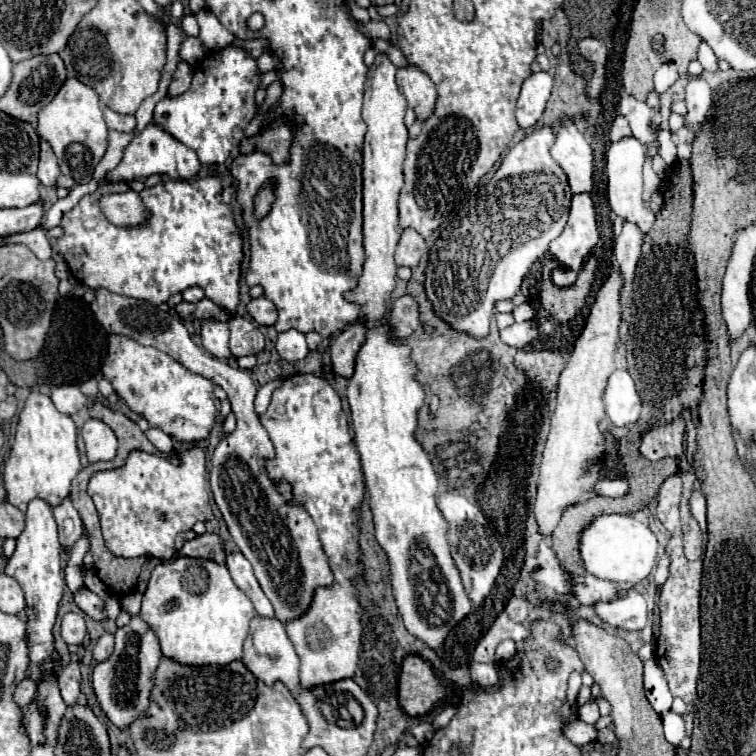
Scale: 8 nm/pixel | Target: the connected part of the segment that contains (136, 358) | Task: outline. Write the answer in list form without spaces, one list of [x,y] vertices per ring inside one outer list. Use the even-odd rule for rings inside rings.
[[[112,334],[102,374],[110,380],[120,398],[126,400],[134,412],[144,416],[150,426],[160,428],[180,442],[198,442],[210,434],[218,412],[212,394],[214,384],[208,378],[186,370],[168,354],[152,346],[142,346],[128,336]]]

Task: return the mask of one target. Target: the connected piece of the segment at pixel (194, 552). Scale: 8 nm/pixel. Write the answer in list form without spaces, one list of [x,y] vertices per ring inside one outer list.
[[[202,534],[202,536],[196,536],[194,540],[186,542],[182,548],[182,556],[206,558],[206,560],[214,560],[218,564],[226,564],[224,544],[216,534]]]

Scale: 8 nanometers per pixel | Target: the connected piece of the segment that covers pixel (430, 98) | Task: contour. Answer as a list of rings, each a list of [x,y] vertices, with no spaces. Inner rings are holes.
[[[414,66],[398,70],[396,80],[398,80],[398,88],[402,88],[402,94],[406,96],[408,108],[414,110],[416,118],[420,122],[430,118],[434,114],[434,104],[438,98],[434,82]]]

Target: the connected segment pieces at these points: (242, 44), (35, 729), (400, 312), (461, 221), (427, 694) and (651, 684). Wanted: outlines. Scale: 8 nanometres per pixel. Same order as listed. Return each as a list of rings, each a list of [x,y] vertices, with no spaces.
[[[234,40],[232,44],[236,48],[246,48],[246,52],[250,52],[250,56],[254,58],[258,58],[266,50],[266,40]]]
[[[32,702],[30,706],[26,706],[28,714],[26,714],[26,732],[30,736],[32,744],[40,744],[44,740],[42,728],[44,728],[44,720],[42,720],[42,712],[38,712],[38,704]]]
[[[402,296],[394,300],[390,310],[390,324],[396,338],[408,338],[420,326],[420,306],[414,296]]]
[[[550,128],[532,130],[530,134],[526,134],[526,138],[524,138],[522,142],[518,142],[514,148],[510,148],[508,154],[504,156],[500,168],[498,168],[496,174],[492,176],[492,180],[490,180],[484,188],[480,188],[480,192],[470,200],[470,204],[466,204],[466,206],[462,208],[462,212],[458,214],[458,220],[452,220],[452,222],[440,232],[436,244],[434,244],[432,250],[430,250],[430,262],[428,262],[428,268],[426,268],[426,294],[428,294],[428,298],[430,298],[430,302],[432,302],[434,310],[436,310],[436,314],[438,314],[442,320],[446,320],[450,326],[454,326],[456,330],[460,330],[460,332],[468,332],[468,334],[472,334],[474,338],[484,338],[484,336],[488,334],[488,328],[490,328],[490,318],[494,316],[494,302],[498,302],[498,300],[510,300],[510,298],[520,290],[522,280],[524,280],[524,276],[528,274],[530,266],[532,266],[540,256],[544,256],[544,254],[548,252],[548,244],[550,244],[550,242],[564,230],[564,226],[566,226],[568,212],[570,212],[570,198],[572,198],[572,192],[570,192],[570,186],[568,186],[566,174],[562,172],[562,168],[560,168],[560,166],[552,160],[552,156],[550,156],[550,148],[552,148],[552,144],[554,144],[554,138],[556,138],[556,134],[554,134],[554,130],[550,130]]]
[[[408,656],[404,660],[398,684],[398,698],[404,712],[424,716],[448,696],[448,690],[450,686],[442,682],[420,656]]]
[[[646,660],[644,662],[644,688],[646,688],[646,698],[654,706],[658,714],[666,714],[672,706],[672,694],[668,690],[666,678],[662,676],[662,668],[658,668],[656,660]]]

